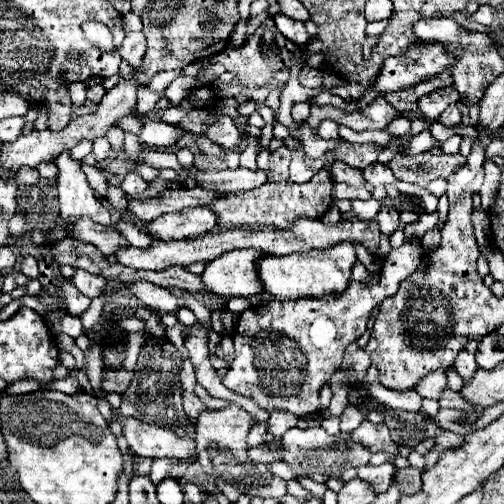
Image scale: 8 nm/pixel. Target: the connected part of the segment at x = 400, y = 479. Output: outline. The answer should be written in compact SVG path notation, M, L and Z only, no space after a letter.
M406 466L406 468L398 470L396 486L398 486L400 494L416 494L416 490L420 490L420 486L422 486L422 470L418 470L414 466Z

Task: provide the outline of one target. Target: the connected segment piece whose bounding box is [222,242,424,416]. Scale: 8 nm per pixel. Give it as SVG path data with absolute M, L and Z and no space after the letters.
M404 242L398 250L390 250L384 259L380 272L368 272L368 282L350 282L342 294L326 294L318 298L298 298L290 302L268 302L260 306L248 308L238 316L238 324L232 332L232 340L236 346L236 356L230 370L222 376L222 384L246 398L252 398L266 412L286 410L296 416L312 416L320 412L320 388L332 378L334 372L342 366L342 356L346 346L352 340L358 340L366 332L368 318L372 308L378 306L386 296L394 296L400 282L406 280L420 264L420 256L424 254L420 242Z

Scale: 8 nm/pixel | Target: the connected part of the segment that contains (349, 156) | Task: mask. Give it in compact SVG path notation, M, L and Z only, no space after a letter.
M346 144L346 146L340 146L334 150L334 158L342 160L354 168L366 168L376 162L378 152L376 152L374 144L358 144L358 146Z

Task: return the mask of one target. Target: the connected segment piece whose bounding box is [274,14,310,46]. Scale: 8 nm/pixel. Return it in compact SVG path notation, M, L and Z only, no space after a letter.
M276 14L274 16L274 22L276 22L276 28L280 34L284 34L288 40L292 40L294 44L306 44L310 40L310 34L306 32L304 24L300 20L292 20L284 14Z

